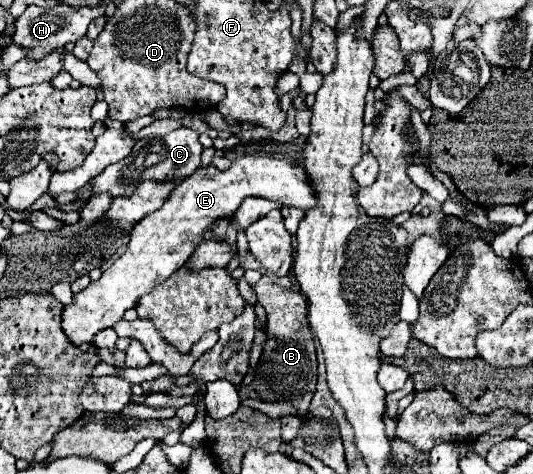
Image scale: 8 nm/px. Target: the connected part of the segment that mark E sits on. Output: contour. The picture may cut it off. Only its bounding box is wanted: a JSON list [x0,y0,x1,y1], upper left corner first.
[62,156,316,344]

